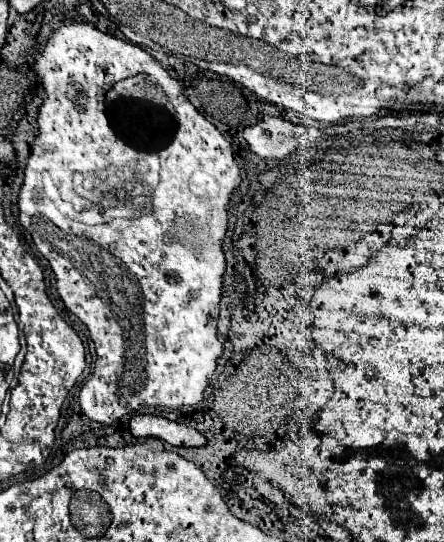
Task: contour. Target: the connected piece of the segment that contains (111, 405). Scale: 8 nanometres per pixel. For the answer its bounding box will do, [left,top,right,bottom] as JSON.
[19,23,239,425]

